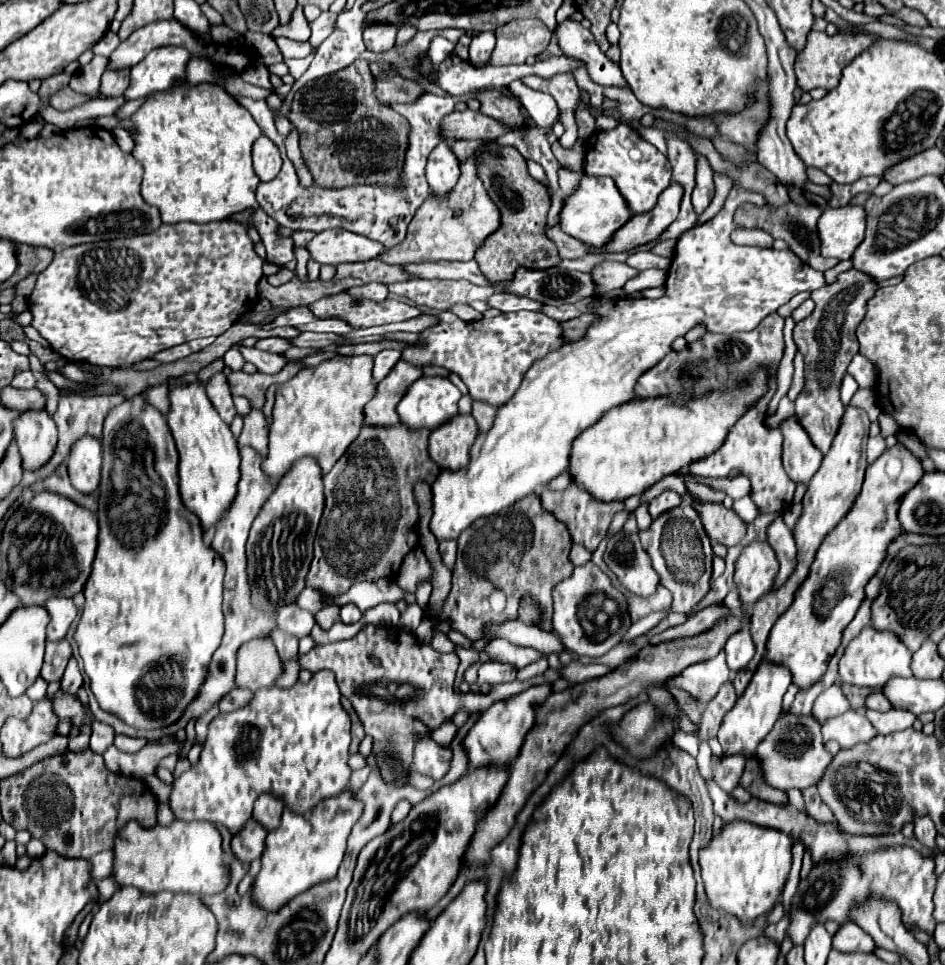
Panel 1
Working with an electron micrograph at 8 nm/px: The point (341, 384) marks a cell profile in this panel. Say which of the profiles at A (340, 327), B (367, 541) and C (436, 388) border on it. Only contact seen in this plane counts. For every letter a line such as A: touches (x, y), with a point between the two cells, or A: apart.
A: apart
B: touches (345, 451)
C: apart

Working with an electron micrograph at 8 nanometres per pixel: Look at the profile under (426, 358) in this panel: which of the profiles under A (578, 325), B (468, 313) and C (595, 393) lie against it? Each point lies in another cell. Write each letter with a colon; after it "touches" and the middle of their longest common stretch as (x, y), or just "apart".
A: touches (563, 331)
B: touches (462, 319)
C: touches (528, 370)

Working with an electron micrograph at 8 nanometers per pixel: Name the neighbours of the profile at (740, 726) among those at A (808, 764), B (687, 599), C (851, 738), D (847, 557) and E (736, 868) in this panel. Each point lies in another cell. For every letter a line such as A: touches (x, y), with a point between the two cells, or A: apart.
A: touches (768, 734)
B: apart
C: apart
D: touches (782, 665)
E: apart

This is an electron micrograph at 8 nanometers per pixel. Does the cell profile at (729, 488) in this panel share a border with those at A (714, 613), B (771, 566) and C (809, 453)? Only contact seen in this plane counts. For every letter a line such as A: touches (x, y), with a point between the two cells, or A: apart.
A: apart
B: apart
C: apart

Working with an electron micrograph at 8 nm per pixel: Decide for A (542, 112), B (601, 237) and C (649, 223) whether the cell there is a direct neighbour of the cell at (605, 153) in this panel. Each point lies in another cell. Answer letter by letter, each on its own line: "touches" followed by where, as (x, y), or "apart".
A: apart
B: touches (615, 186)
C: touches (655, 203)

